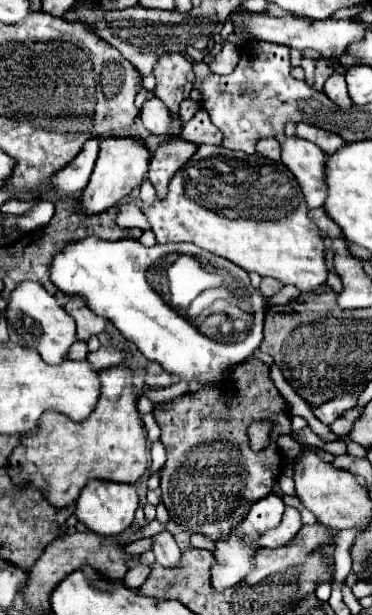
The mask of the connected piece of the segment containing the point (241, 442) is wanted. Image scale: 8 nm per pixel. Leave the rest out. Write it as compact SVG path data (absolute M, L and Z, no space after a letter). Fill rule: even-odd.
M252 358L246 364L242 364L242 368L238 372L234 372L230 376L240 382L236 402L230 402L230 404L218 402L218 406L214 406L210 410L210 400L218 400L218 396L224 392L222 392L222 388L216 388L216 386L204 386L198 392L188 392L188 394L174 398L172 402L154 406L154 418L156 418L158 426L162 428L160 440L166 448L166 464L160 470L162 502L170 514L170 520L176 522L182 530L186 530L190 534L204 534L212 542L220 542L226 536L230 536L232 528L238 526L246 518L246 512L250 510L250 506L254 502L258 502L260 498L272 494L272 484L280 474L280 448L276 448L276 440L282 434L292 434L286 402L280 396L280 392L276 390L274 382L270 380L268 366L262 368L262 364L264 362ZM254 420L276 422L276 428L270 436L270 446L260 452L252 452L248 446L248 438L246 438L246 428ZM210 452L216 458L224 460L224 462L220 462L224 466L210 466Z

